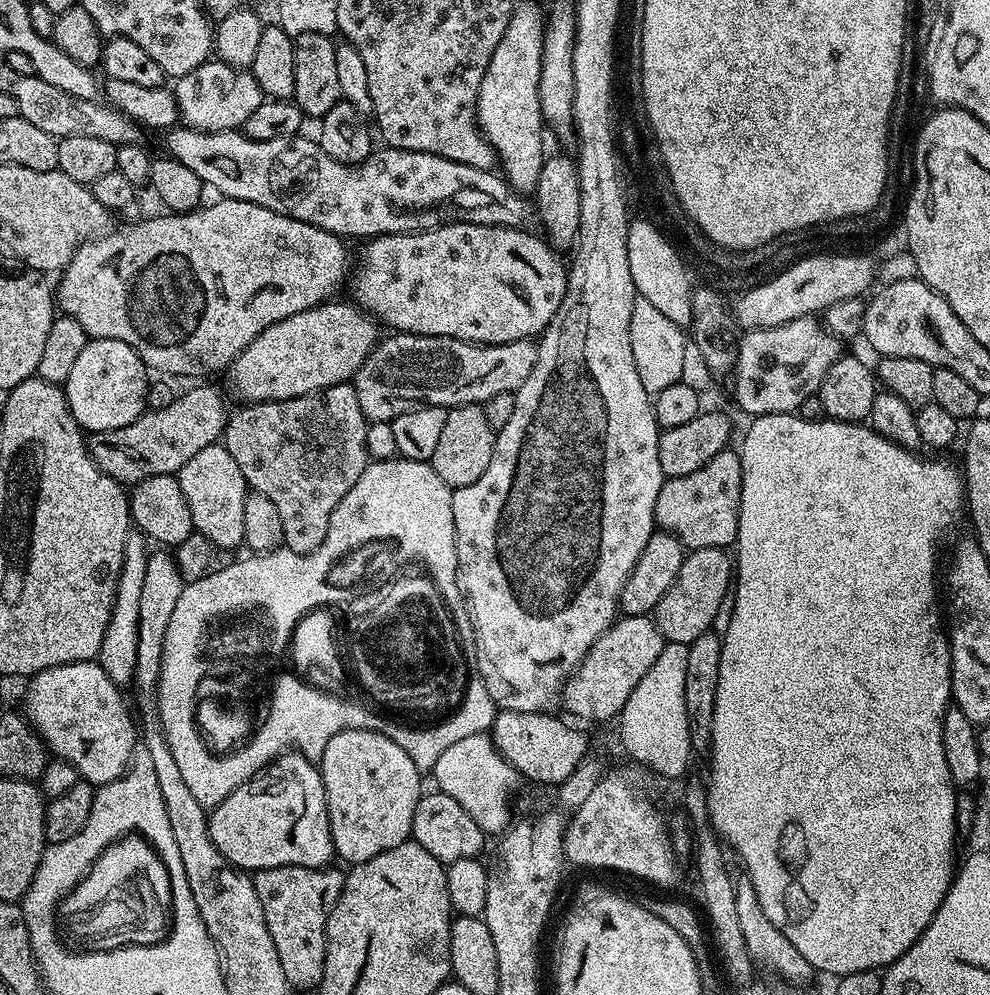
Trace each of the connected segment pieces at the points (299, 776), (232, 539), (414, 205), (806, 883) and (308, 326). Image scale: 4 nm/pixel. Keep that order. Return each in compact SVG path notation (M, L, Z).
M288 750L285 756L277 755L271 764L256 772L238 790L234 790L224 801L211 809L208 818L208 833L218 846L220 853L234 868L255 874L278 866L302 866L323 868L334 860L332 831L328 821L326 790L320 777L320 769L299 750Z
M217 442L206 446L206 450L198 450L198 454L180 468L178 479L182 494L186 494L186 506L190 506L193 529L201 532L217 549L239 549L244 543L246 498L250 489L242 470L238 470L238 462L230 458L223 443Z
M177 126L163 133L164 144L168 147L167 155L178 161L182 166L187 166L189 170L194 170L194 174L198 174L198 178L209 189L212 188L221 197L230 200L241 200L242 202L254 202L258 206L266 206L266 210L274 210L283 216L289 216L295 220L301 220L307 224L318 226L322 230L332 232L341 238L349 238L348 236L364 236L363 238L371 238L374 236L389 236L390 234L398 234L399 232L425 232L427 228L438 228L441 224L450 224L459 222L461 224L485 224L486 226L498 226L499 228L524 228L527 220L534 216L534 208L531 203L528 204L523 195L517 192L503 175L497 174L492 170L478 170L474 166L462 166L462 162L450 162L450 158L442 158L438 154L422 154L414 150L402 150L401 148L389 148L387 146L373 151L368 159L360 164L343 164L334 158L330 158L330 154L326 154L326 150L320 148L319 143L315 139L303 140L303 135L297 134L287 136L286 138L274 138L270 142L258 142L251 140L244 135L243 131L235 132L199 132L195 128L187 126Z
M775 412L775 413L774 413L774 414L770 414L770 415L769 415L769 416L757 416L757 417L755 417L755 419L753 419L753 420L752 420L752 421L751 421L751 423L752 423L752 436L748 436L748 437L746 437L746 438L745 438L745 440L744 440L744 441L742 441L742 442L741 442L741 444L740 444L740 445L738 445L738 451L739 451L739 454L740 454L740 465L741 465L741 466L742 466L742 490L741 490L741 491L740 491L740 517L739 517L739 518L738 518L738 534L737 534L737 535L736 535L736 542L735 542L735 545L734 545L734 595L733 595L733 596L732 596L732 597L731 597L731 600L730 600L730 608L731 608L731 604L732 604L732 617L730 617L730 618L729 618L729 620L728 620L728 629L726 629L726 630L725 630L725 632L722 632L722 639L721 639L721 665L720 665L720 667L719 667L719 673L718 673L718 688L717 688L717 698L715 698L715 699L714 699L714 718L713 718L713 732L712 732L712 746L711 746L711 753L710 753L710 763L711 763L711 762L712 762L712 773L710 773L710 774L709 774L709 776L706 776L706 787L707 787L707 790L708 790L708 819L709 819L709 820L711 820L711 821L712 821L712 826L713 826L713 828L715 828L715 830L716 830L716 835L717 835L717 836L719 836L719 837L721 837L721 838L722 838L722 840L723 840L723 843L724 843L724 844L725 844L725 845L727 845L727 847L728 847L728 848L729 848L729 849L731 849L731 851L732 851L732 848L733 848L733 850L734 850L734 851L736 851L736 852L737 852L737 854L738 854L738 855L740 855L740 860L741 860L741 862L742 862L742 863L744 863L744 864L741 864L741 865L742 865L742 868L743 868L743 871L745 871L745 872L748 872L748 873L749 873L749 874L750 874L750 882L754 882L754 890L758 890L758 902L762 902L762 910L766 910L766 918L770 918L770 922L774 922L774 926L778 926L778 930L782 930L782 934L786 934L786 938L790 938L790 942L791 942L791 943L792 943L792 945L794 945L794 946L795 946L795 948L797 948L797 950L798 950L798 951L800 951L800 952L801 952L801 954L802 954L802 958L806 958L806 962L810 962L810 966L811 966L811 967L812 967L812 968L813 968L813 970L815 970L815 971L816 971L816 972L817 972L817 973L820 973L820 972L829 972L829 974L830 974L830 975L832 975L832 978L839 978L839 977L841 977L841 976L845 976L845 975L846 975L846 974L854 974L854 973L855 973L855 972L871 972L871 971L873 971L873 970L884 970L884 969L887 969L887 967L888 967L888 965L889 965L889 964L893 964L893 963L894 963L894 962L895 962L895 961L896 961L896 960L897 960L897 959L898 959L898 957L900 957L900 956L901 956L901 955L902 955L902 954L906 954L906 950L910 950L910 946L914 946L914 942L915 942L915 941L916 941L916 940L917 940L917 939L918 939L918 938L919 938L919 936L920 936L920 935L921 935L921 934L922 934L922 933L923 933L923 932L924 932L924 931L925 931L925 930L926 930L926 926L930 926L930 922L931 922L931 921L932 921L932 919L933 919L933 918L934 918L934 914L935 914L935 913L936 913L936 911L937 911L937 910L938 910L938 906L942 906L942 902L943 902L943 901L944 901L944 895L946 895L946 894L947 894L947 892L948 892L948 890L949 890L949 888L951 888L951 887L952 887L952 878L953 878L953 875L954 875L954 865L955 865L955 864L956 864L956 863L957 863L957 860L956 860L956 852L955 852L955 848L956 848L956 844L958 844L958 837L957 837L957 835L956 835L956 828L955 828L955 818L956 818L956 808L955 808L955 800L956 800L956 795L957 795L957 793L958 793L958 792L957 792L957 789L956 789L956 788L955 788L955 787L954 787L954 785L953 785L953 783L952 783L952 779L951 779L951 778L950 778L950 766L946 766L946 754L945 754L945 753L944 753L944 751L943 751L943 750L942 750L942 718L943 718L943 717L944 717L944 715L945 715L945 714L946 714L946 710L947 710L947 709L948 709L948 707L950 707L950 701L951 701L951 700L952 700L952 655L951 655L951 654L950 654L950 650L949 650L949 649L948 649L948 638L947 638L947 635L946 635L946 628L945 628L945 625L944 625L944 624L943 624L943 623L942 623L942 604L941 604L941 601L940 601L940 604L939 604L939 602L938 602L938 601L936 601L936 576L935 576L935 572L936 572L936 547L938 547L938 546L939 546L939 544L940 544L940 539L942 539L942 538L943 538L943 536L944 536L944 535L946 535L946 534L947 534L947 532L948 532L948 528L952 528L952 527L954 527L954 526L955 526L955 524L956 524L956 519L958 519L958 518L959 518L959 516L960 516L960 511L962 511L962 510L963 510L963 508L964 508L964 511L965 511L965 508L966 508L966 480L965 480L965 477L964 477L964 476L963 476L963 475L962 475L962 472L961 472L961 469L960 469L960 468L959 468L959 467L957 467L957 468L958 468L958 469L956 469L956 468L955 468L955 466L954 466L954 465L952 465L952 464L947 464L947 462L946 462L946 461L944 461L944 460L923 460L923 458L922 458L922 457L920 457L920 456L916 456L916 455L920 455L920 454L917 454L917 453L916 453L916 452L915 452L915 451L912 451L912 450L909 450L909 449L906 449L906 448L904 448L904 447L902 447L902 445L900 445L900 444L895 444L895 442L893 442L893 440L887 440L887 438L886 438L886 437L885 437L885 436L879 436L879 434L878 434L878 433L877 433L877 432L876 432L876 431L875 431L875 430L873 430L873 429L872 429L872 428L871 428L871 426L865 426L865 425L864 425L864 424L863 424L863 423L858 423L858 424L848 424L848 423L846 423L846 421L845 421L845 420L833 420L833 419L831 419L831 418L825 418L825 419L822 419L822 420L815 420L815 421L814 421L814 422L806 422L806 421L805 421L805 420L804 420L804 419L802 419L802 418L801 418L801 417L800 417L800 415L799 415L799 414L789 414L789 413L786 413L786 412Z
M325 302L316 308L294 314L254 338L254 342L250 342L250 346L246 346L244 353L226 370L229 388L227 391L232 391L240 402L259 402L311 396L335 384L349 383L378 343L378 324L363 308L356 307L355 303L336 303Z

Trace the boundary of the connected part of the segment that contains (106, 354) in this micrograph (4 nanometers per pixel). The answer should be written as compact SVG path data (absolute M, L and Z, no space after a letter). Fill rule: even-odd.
M89 339L63 385L71 414L86 432L105 432L129 425L143 415L150 374L147 364L128 343L117 339Z

